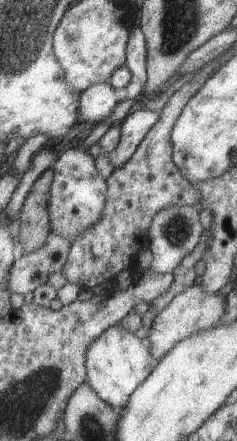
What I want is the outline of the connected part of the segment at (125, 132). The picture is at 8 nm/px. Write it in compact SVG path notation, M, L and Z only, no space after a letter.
M136 110L129 114L119 126L120 142L109 155L114 169L124 164L138 148L151 126L159 119L159 113L150 110Z

